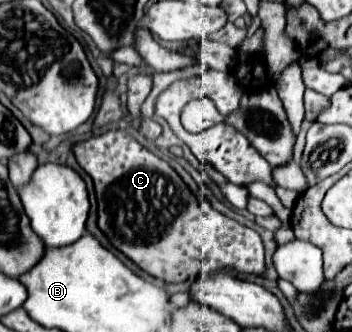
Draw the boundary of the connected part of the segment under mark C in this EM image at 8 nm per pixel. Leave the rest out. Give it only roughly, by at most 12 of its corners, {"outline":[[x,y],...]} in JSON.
{"outline":[[128,131],[72,151],[98,227],[148,275],[264,271],[260,235]]}

